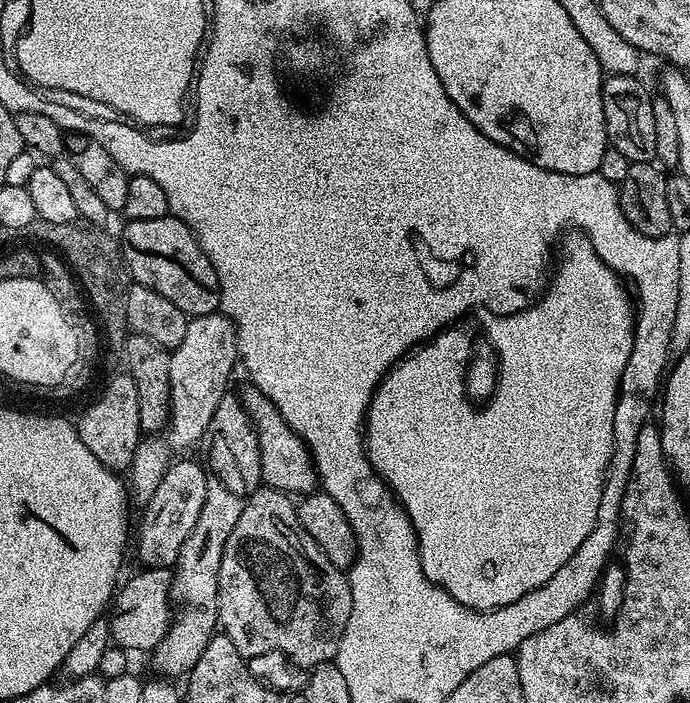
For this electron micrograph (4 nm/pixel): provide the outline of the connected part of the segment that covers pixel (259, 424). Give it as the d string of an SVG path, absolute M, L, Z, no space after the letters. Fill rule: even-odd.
M245 386L241 392L238 392L238 399L248 411L254 430L258 434L261 481L267 487L275 488L277 492L307 494L317 491L316 466L312 462L312 454L308 450L308 445L282 418L282 414L278 414L274 402L270 402L266 394L262 394L257 388L251 386Z

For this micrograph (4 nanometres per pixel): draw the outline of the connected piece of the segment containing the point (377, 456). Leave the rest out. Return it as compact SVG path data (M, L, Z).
M569 231L563 237L563 244L560 273L553 280L551 277L550 287L539 298L533 299L529 303L532 304L529 308L524 308L521 312L509 311L507 314L497 314L492 310L479 313L480 320L484 323L484 332L493 345L488 344L494 349L498 361L496 389L487 403L477 406L465 392L465 369L473 358L474 348L471 338L462 329L456 328L460 326L449 326L437 332L431 340L421 343L417 347L420 348L417 352L409 351L407 355L397 360L380 381L376 393L372 395L372 400L368 404L366 417L368 461L372 464L372 469L384 479L392 495L404 507L405 514L414 526L422 574L426 574L426 578L432 584L437 584L450 598L454 598L454 602L467 608L474 608L477 612L492 612L495 608L510 606L510 602L518 602L518 598L550 582L550 578L554 578L554 574L558 574L558 570L562 570L562 566L570 562L578 546L582 546L582 542L586 542L588 535L596 529L600 520L600 509L605 503L604 479L607 476L609 479L616 447L616 400L620 397L622 370L626 370L626 362L630 362L632 349L634 300L625 281L606 262L602 262L602 258L583 232Z

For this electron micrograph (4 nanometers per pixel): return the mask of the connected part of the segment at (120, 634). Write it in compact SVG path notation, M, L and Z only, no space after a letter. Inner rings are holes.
M144 568L137 576L119 585L110 604L110 615L107 617L108 634L115 647L129 653L151 653L162 642L168 633L174 615L172 603L172 572L166 568Z

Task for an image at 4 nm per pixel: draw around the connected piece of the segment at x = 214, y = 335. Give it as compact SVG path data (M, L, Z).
M219 311L191 317L186 326L186 338L182 338L179 346L170 352L170 410L166 431L163 435L145 435L134 450L130 469L130 500L133 505L145 506L154 498L158 482L162 482L162 474L166 474L168 465L173 463L172 448L199 445L206 434L206 426L210 426L210 418L214 418L214 409L229 391L228 379L235 368L238 368L238 353L236 327L232 319Z

